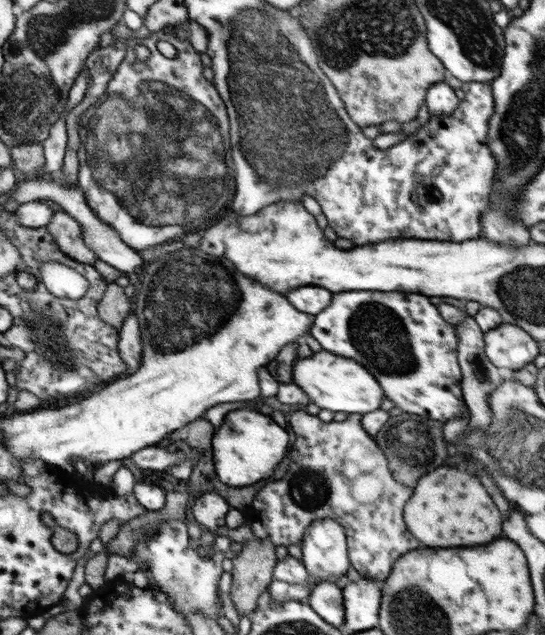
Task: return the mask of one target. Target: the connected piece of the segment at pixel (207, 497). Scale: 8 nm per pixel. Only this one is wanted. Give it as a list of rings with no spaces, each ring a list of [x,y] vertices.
[[[205,491],[196,503],[197,508],[191,515],[201,528],[214,532],[225,525],[227,513],[231,509],[225,497],[221,497],[217,491]]]

